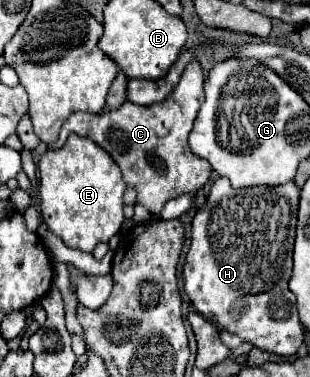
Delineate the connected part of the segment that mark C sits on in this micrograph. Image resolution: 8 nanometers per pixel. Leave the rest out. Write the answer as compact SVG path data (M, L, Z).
M190 59L172 95L168 95L170 99L154 105L136 105L126 101L120 109L104 115L72 113L60 129L60 137L55 143L48 145L48 149L61 148L70 133L78 133L96 141L120 165L126 183L138 189L138 203L142 203L150 213L160 213L166 201L184 193L194 195L200 187L208 183L212 175L212 167L204 159L192 155L188 147L188 135L200 111L200 103L204 103L202 85L202 67L198 59Z

